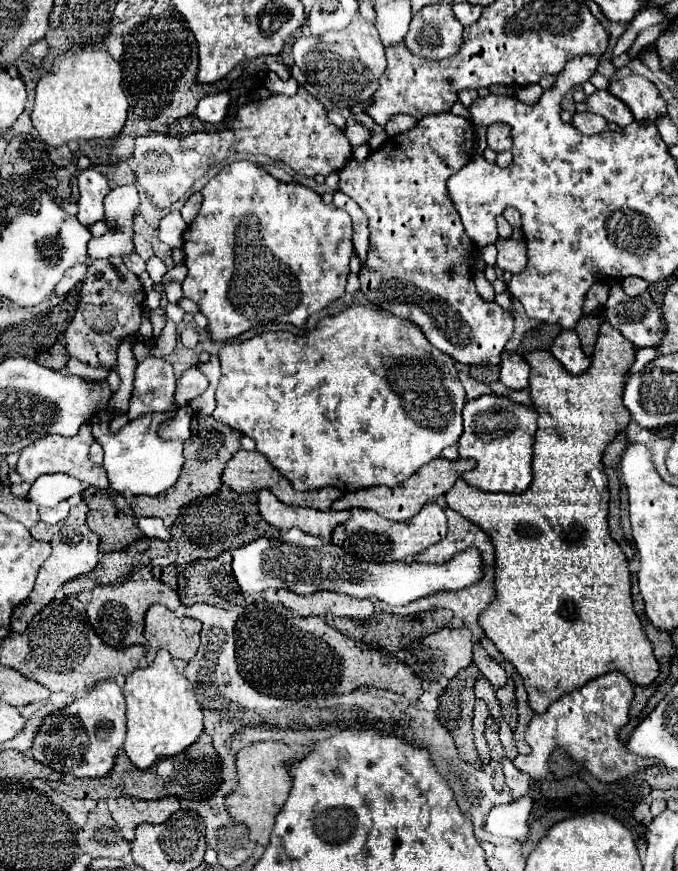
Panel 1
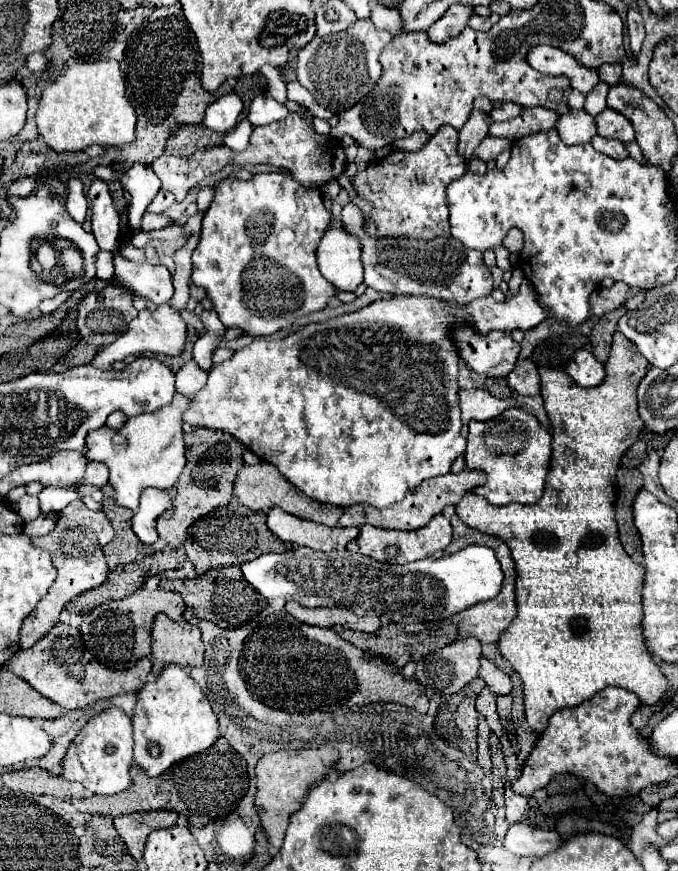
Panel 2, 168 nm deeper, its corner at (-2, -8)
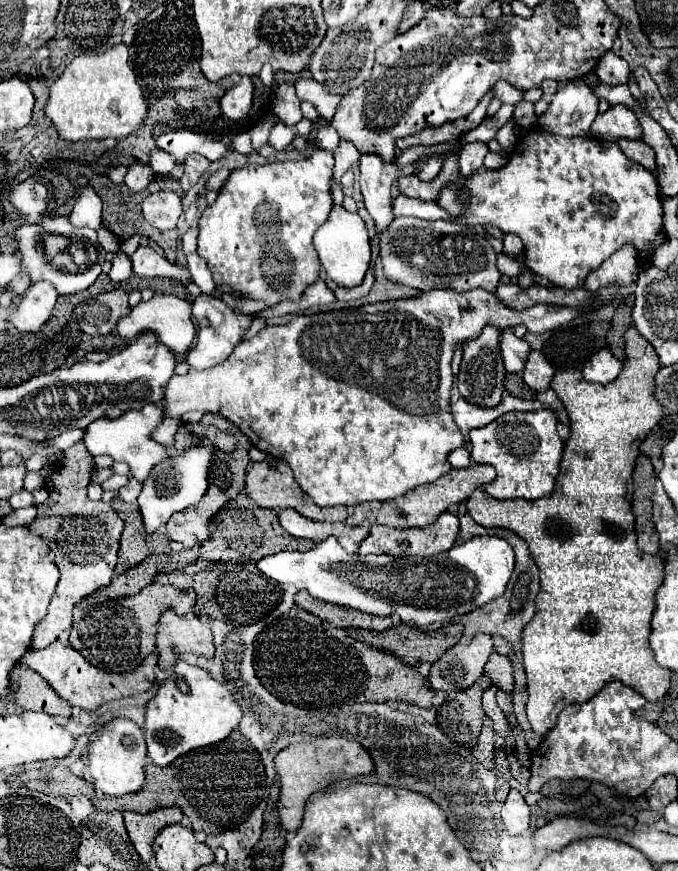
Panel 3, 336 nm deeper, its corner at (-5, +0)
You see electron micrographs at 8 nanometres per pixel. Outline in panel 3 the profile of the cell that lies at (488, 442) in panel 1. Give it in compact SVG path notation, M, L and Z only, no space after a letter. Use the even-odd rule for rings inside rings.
M510 411L484 427L472 429L468 437L472 461L488 463L496 469L496 479L490 485L484 485L484 491L494 499L540 499L552 493L564 449L552 411Z

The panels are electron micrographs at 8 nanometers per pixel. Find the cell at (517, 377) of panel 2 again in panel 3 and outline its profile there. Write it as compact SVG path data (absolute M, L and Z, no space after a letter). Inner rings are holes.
M530 351L530 357L522 371L524 383L534 391L546 391L550 387L552 375L554 367L544 359L544 355L540 351Z

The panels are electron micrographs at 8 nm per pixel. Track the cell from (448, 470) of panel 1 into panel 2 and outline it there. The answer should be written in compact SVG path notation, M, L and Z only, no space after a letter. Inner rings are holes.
M465 469L463 473L447 473L441 477L433 477L433 479L423 481L415 491L407 493L403 501L399 501L391 507L385 507L385 509L375 509L369 505L347 507L343 517L339 519L339 525L341 527L361 527L361 525L369 523L369 525L381 527L381 529L399 529L399 531L421 529L423 525L427 525L431 521L431 517L441 513L447 505L457 505L465 493L473 491L475 487L479 487L483 483L485 483L485 473L483 471L471 471L471 469Z

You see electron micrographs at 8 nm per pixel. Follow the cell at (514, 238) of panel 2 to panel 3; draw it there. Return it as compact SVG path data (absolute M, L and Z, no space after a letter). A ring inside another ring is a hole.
M504 235L504 253L514 257L522 251L522 239L518 235Z

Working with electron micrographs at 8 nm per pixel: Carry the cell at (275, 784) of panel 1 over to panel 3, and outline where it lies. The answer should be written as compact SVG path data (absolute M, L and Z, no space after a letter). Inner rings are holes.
M322 737L312 743L294 743L282 749L274 757L276 775L280 779L280 801L278 801L278 817L284 831L296 831L302 823L304 805L308 797L322 787L330 785L332 777L344 777L350 779L354 775L366 775L374 769L372 759L368 757L366 749L360 743L344 741L340 737ZM332 775L332 777L328 777Z

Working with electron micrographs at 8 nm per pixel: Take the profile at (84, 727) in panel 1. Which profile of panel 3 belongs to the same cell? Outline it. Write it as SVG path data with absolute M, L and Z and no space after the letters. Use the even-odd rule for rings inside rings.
M116 717L102 725L102 729L92 737L86 751L82 753L84 779L94 785L96 791L106 795L126 795L134 793L144 783L146 765L146 741L140 727L126 717Z

